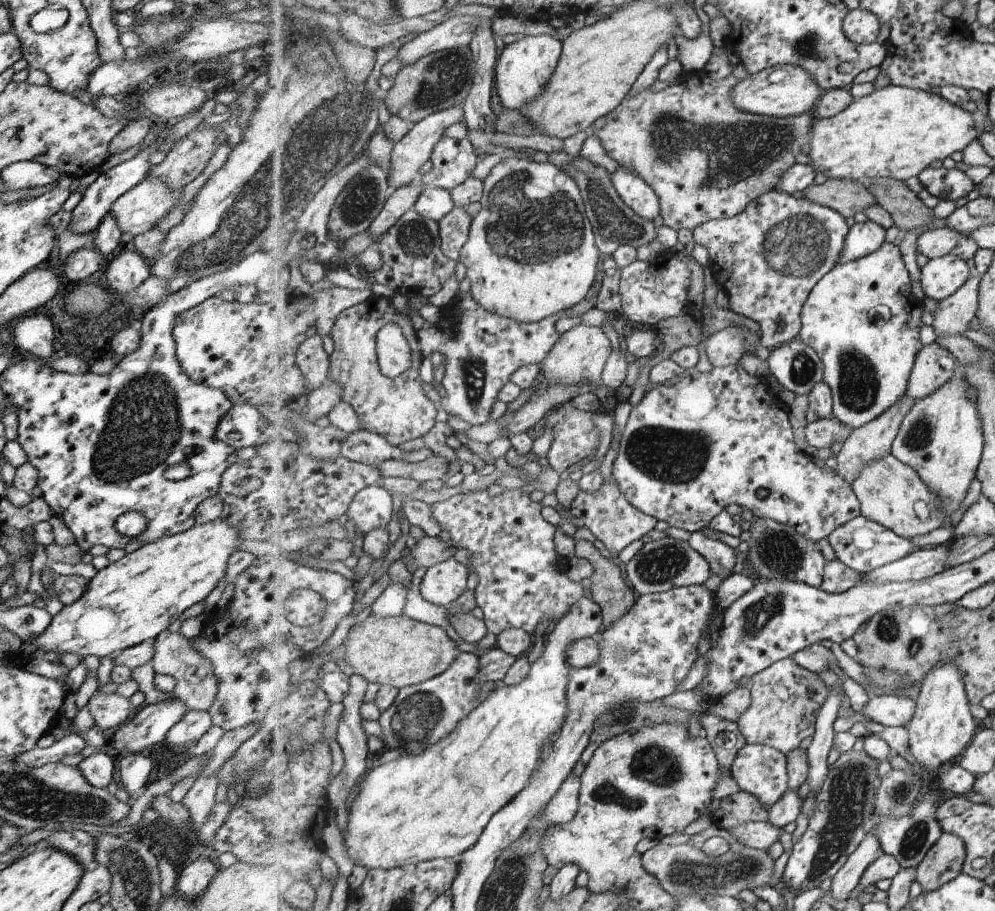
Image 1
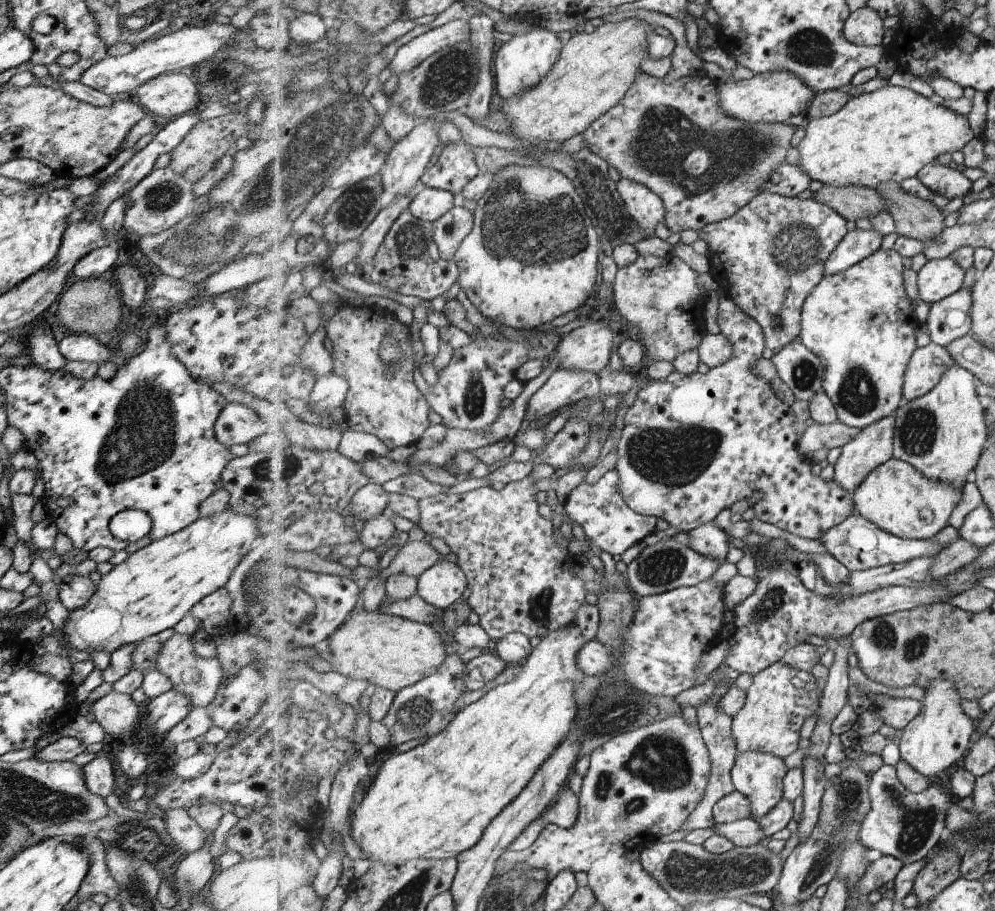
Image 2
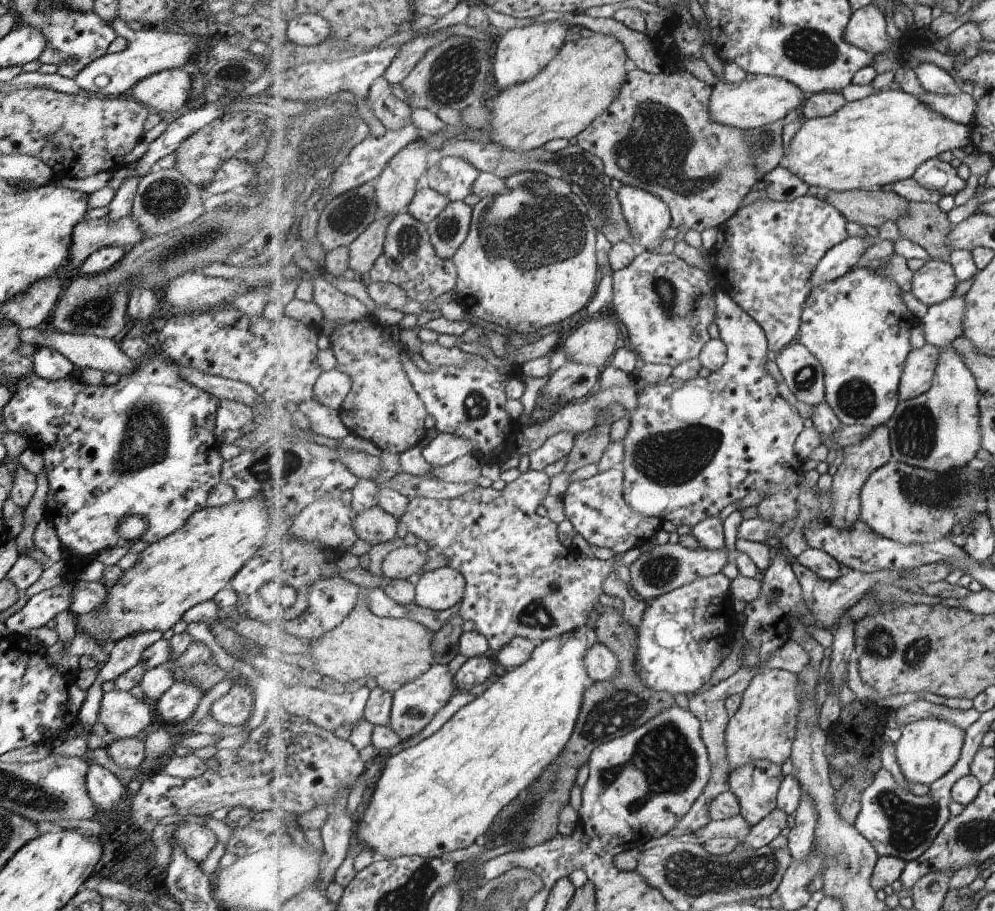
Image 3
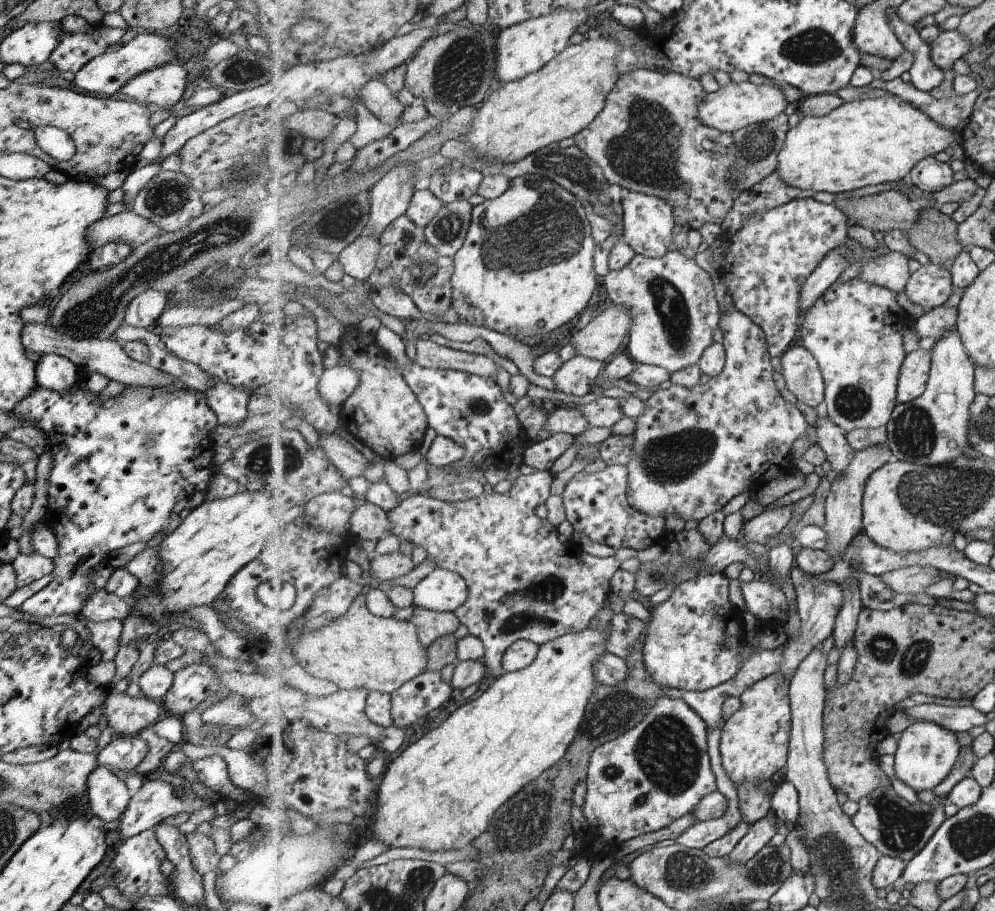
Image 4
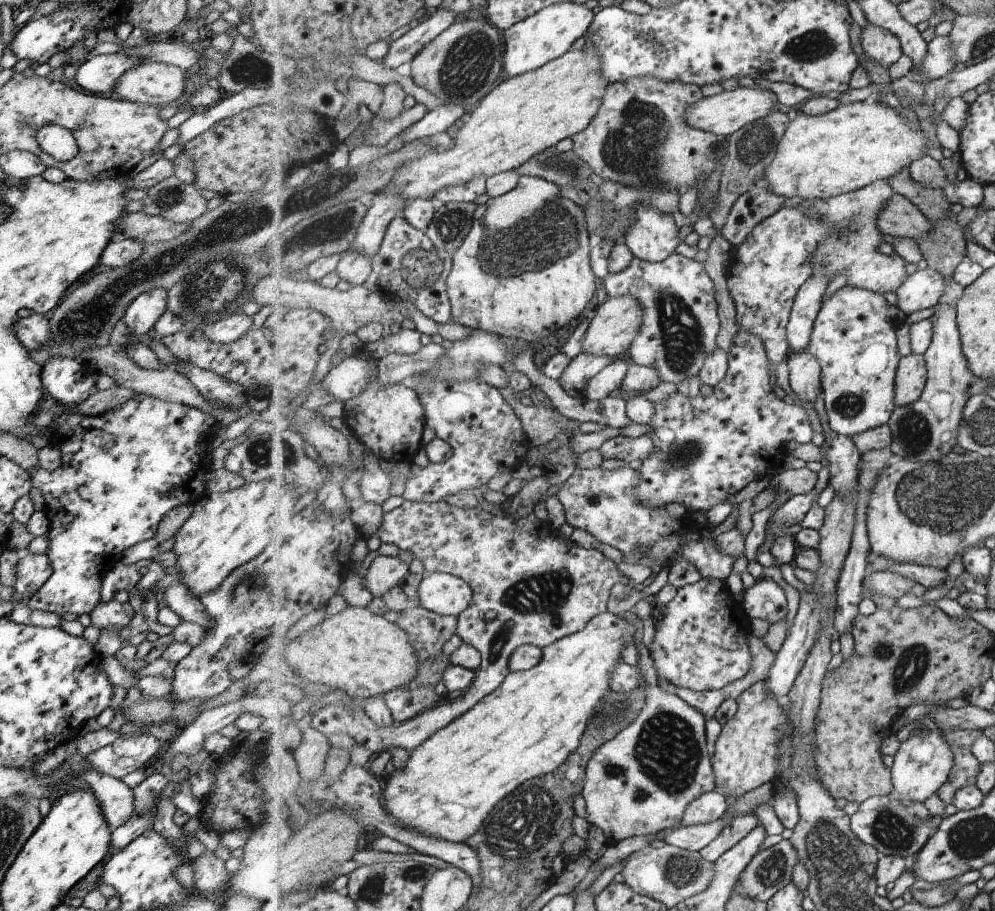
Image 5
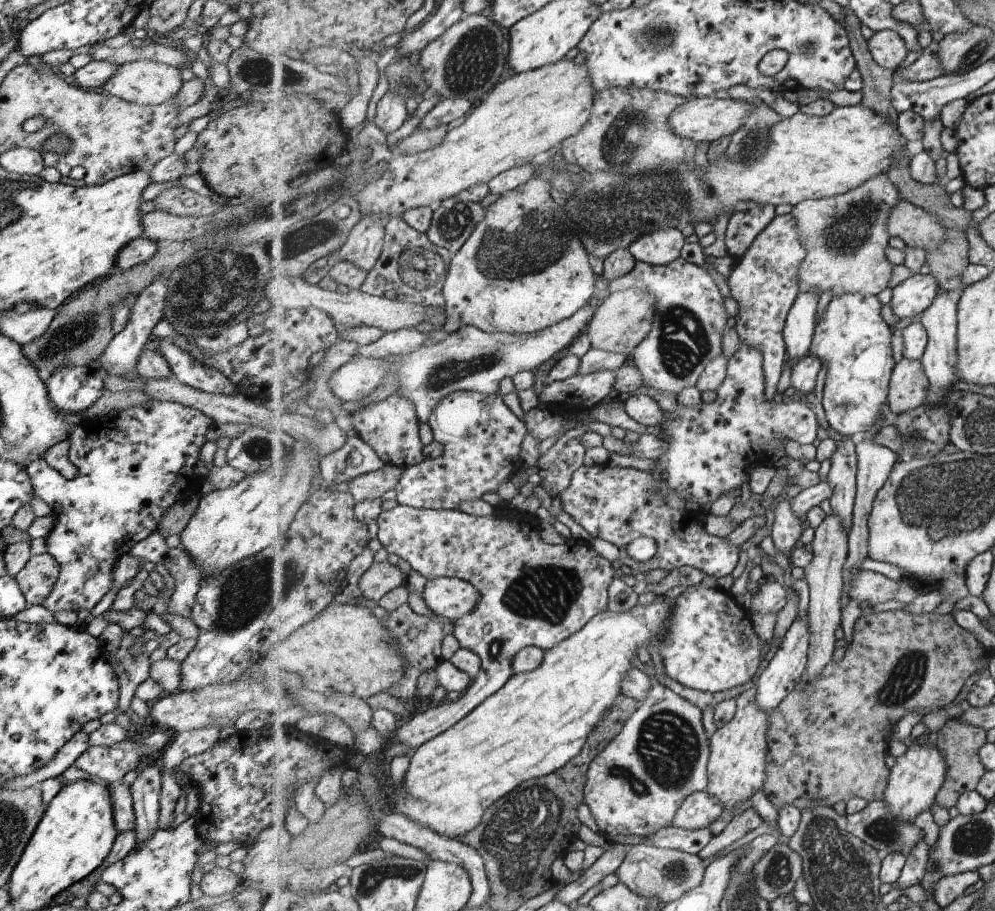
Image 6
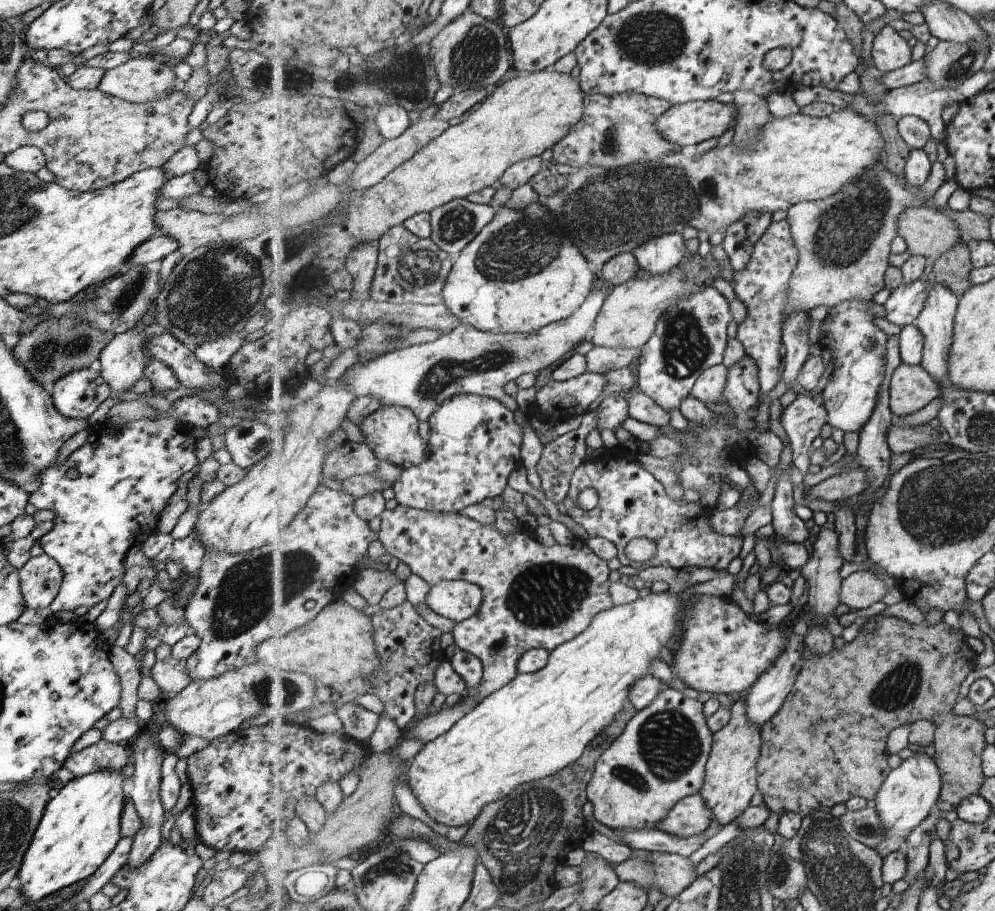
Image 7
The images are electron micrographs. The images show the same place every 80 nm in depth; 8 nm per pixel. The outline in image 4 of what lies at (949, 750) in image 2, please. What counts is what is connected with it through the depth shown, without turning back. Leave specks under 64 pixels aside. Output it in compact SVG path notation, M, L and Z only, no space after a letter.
M917 721L909 725L898 740L898 749L894 754L895 768L904 785L914 788L917 792L933 791L952 773L962 751L962 744L959 744L954 730L933 721Z

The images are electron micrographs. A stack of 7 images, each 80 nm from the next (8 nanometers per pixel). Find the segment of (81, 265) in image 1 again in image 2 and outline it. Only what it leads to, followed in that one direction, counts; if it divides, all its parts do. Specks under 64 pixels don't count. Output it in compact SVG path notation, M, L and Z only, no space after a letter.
M99 247L86 252L85 256L79 258L71 269L71 272L74 278L79 280L104 276L109 273L116 258L116 247Z

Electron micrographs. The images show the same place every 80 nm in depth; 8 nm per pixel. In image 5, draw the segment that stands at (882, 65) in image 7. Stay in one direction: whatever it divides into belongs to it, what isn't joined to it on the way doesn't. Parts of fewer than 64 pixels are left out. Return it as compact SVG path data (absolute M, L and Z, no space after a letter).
M869 23L862 28L860 42L864 52L877 63L893 66L904 56L901 39L886 28Z

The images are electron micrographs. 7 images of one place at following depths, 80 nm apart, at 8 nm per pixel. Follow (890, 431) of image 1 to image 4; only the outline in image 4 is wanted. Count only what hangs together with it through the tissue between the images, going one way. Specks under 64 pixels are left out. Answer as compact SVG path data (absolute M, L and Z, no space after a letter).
M888 444L873 445L861 450L856 450L851 464L842 472L842 475L831 483L831 489L825 500L825 530L830 534L830 548L827 552L834 561L841 560L844 546L861 529L861 516L863 516L862 500L866 482L869 477L890 460L894 459L892 450Z

